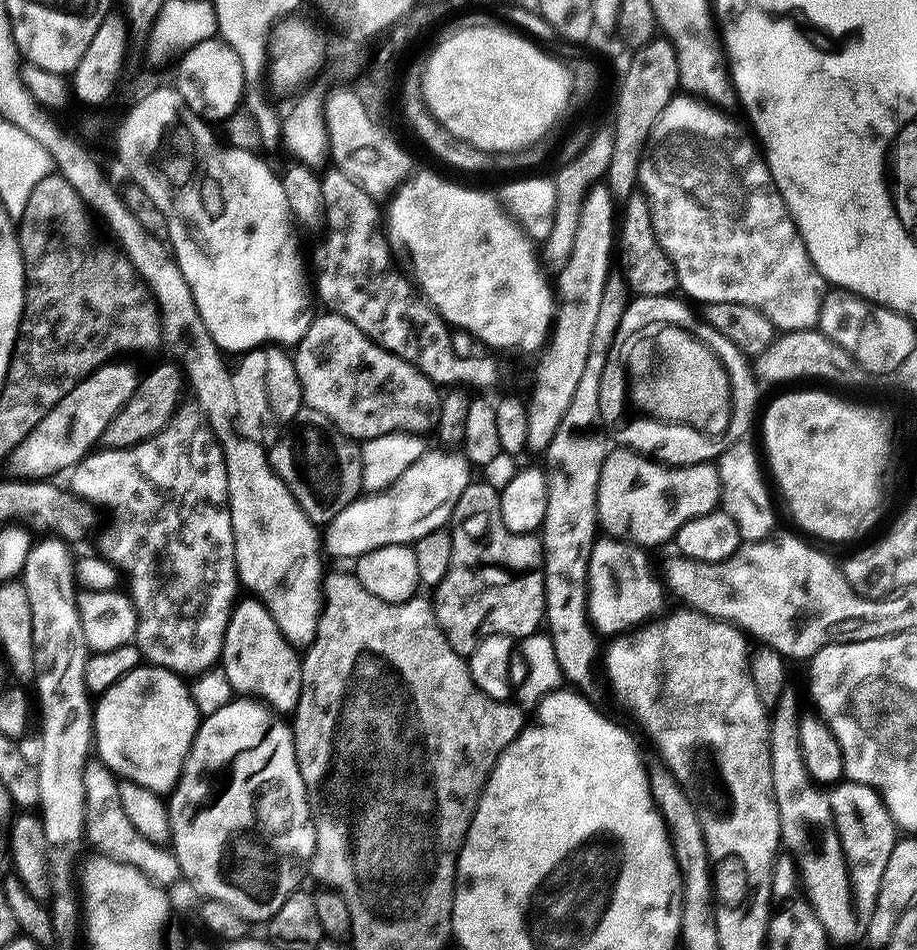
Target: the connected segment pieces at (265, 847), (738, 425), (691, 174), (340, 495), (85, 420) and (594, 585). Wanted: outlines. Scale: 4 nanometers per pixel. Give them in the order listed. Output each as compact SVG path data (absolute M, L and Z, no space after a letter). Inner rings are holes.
M233 698L229 704L222 706L222 710L214 710L214 714L203 717L200 728L196 731L194 742L188 751L184 769L180 771L180 782L172 789L166 800L172 827L170 848L176 853L180 863L181 877L185 881L188 879L188 884L197 892L197 897L226 902L226 906L238 910L238 914L242 914L242 918L246 918L250 922L256 922L256 920L267 922L278 910L278 906L282 906L282 902L286 902L289 894L301 887L300 879L306 876L306 869L312 863L316 845L312 811L308 805L308 795L306 786L302 782L302 774L298 770L292 730L285 721L283 724L280 720L283 719L266 704L252 698Z
M633 295L626 306L626 314L622 322L618 322L616 331L616 344L620 346L627 345L629 342L637 339L645 330L653 326L663 326L666 328L681 328L690 335L703 342L704 345L714 353L724 367L724 373L728 375L728 382L732 385L732 417L726 426L722 440L725 445L733 444L739 440L745 439L749 435L748 431L752 428L752 419L757 419L758 408L756 412L756 403L760 400L760 388L758 378L750 365L749 357L734 342L718 334L706 320L699 315L696 316L683 304L683 299L677 300L677 295L671 296L637 296Z
M687 94L673 96L671 102L666 106L666 110L662 110L662 114L658 114L658 118L648 135L646 151L640 157L640 175L638 177L639 187L648 197L648 205L652 211L652 221L658 242L662 246L662 250L666 250L670 262L676 265L676 282L679 291L685 292L685 294L683 293L685 297L693 296L696 300L704 300L705 305L717 304L718 302L738 302L742 306L750 306L761 312L772 324L773 329L784 332L807 332L815 329L820 323L820 307L826 291L824 276L816 269L806 250L804 240L796 228L796 223L792 220L792 215L788 212L786 202L776 189L776 184L772 180L768 163L764 161L761 149L751 139L748 141L744 137L743 130L734 121L724 116L727 115L701 99Z
M307 406L299 408L288 427L280 433L279 440L267 449L267 454L272 469L280 475L282 482L290 490L290 494L294 494L298 506L302 506L304 513L317 526L327 526L336 514L345 510L346 506L361 495L362 462L357 441L339 432L334 422L330 422L330 418L326 418L326 414L318 410Z
M109 362L94 370L85 380L78 382L62 402L58 402L30 430L30 434L13 449L6 460L12 467L11 475L23 478L28 482L36 482L41 478L52 478L55 472L71 470L93 451L99 443L102 430L110 424L110 418L118 414L124 403L136 392L138 376L135 376L124 362Z
M600 538L592 545L588 563L588 619L597 633L605 632L608 638L627 633L661 611L662 584L648 574L644 556L645 549L615 538Z

